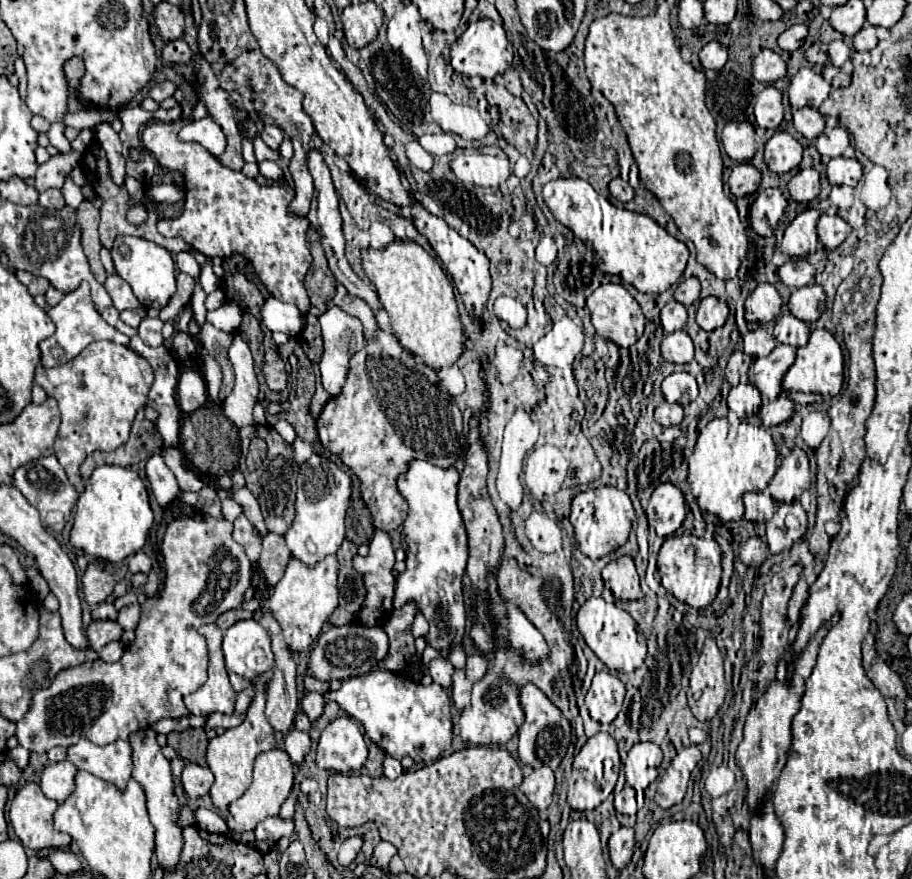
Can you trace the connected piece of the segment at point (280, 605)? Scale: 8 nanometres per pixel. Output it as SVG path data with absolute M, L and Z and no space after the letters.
M337 554L325 556L319 564L311 566L311 568L307 568L307 564L303 564L301 560L291 558L287 564L287 570L285 570L285 576L271 590L271 598L267 602L269 610L273 612L275 620L279 622L283 636L293 652L307 650L319 636L321 626L327 622L331 612L337 608L337 596L339 596L337 576L339 576Z

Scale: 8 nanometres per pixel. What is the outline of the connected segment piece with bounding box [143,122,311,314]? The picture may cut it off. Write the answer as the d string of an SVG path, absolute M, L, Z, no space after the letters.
M147 124L143 130L143 144L155 154L159 164L175 162L175 170L185 178L183 214L175 220L159 220L159 234L167 238L181 236L193 250L209 258L241 254L255 268L255 274L271 296L297 306L305 314L309 310L309 296L303 280L311 266L307 244L309 220L289 214L287 206L293 196L287 186L259 186L253 178L225 168L203 146L181 142L175 124Z

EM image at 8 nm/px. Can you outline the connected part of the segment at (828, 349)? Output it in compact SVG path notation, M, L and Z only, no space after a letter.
M813 330L809 342L797 350L793 366L783 378L783 392L797 404L815 404L829 402L841 392L843 386L843 354L841 346L827 330Z

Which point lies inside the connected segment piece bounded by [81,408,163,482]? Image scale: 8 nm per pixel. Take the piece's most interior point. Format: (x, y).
(145, 441)

